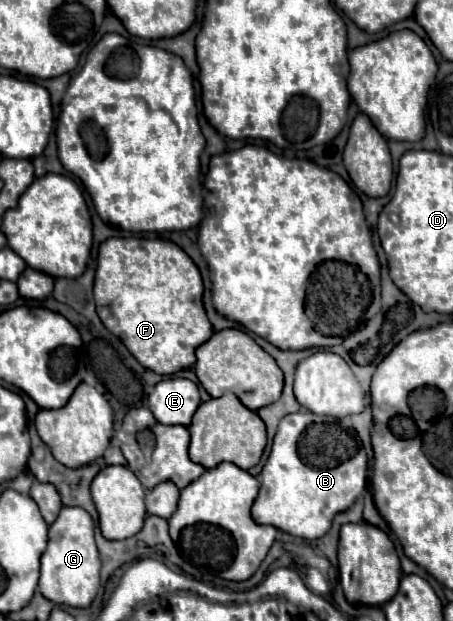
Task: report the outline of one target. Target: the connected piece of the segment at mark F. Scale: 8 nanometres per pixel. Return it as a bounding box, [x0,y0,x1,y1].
[94,237,214,375]

